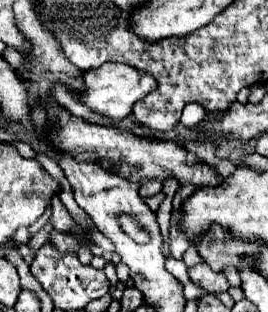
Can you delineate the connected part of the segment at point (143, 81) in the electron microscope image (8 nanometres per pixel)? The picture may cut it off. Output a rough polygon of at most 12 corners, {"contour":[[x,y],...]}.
{"contour":[[107,62],[85,72],[79,100],[127,118],[157,88],[153,76]]}

